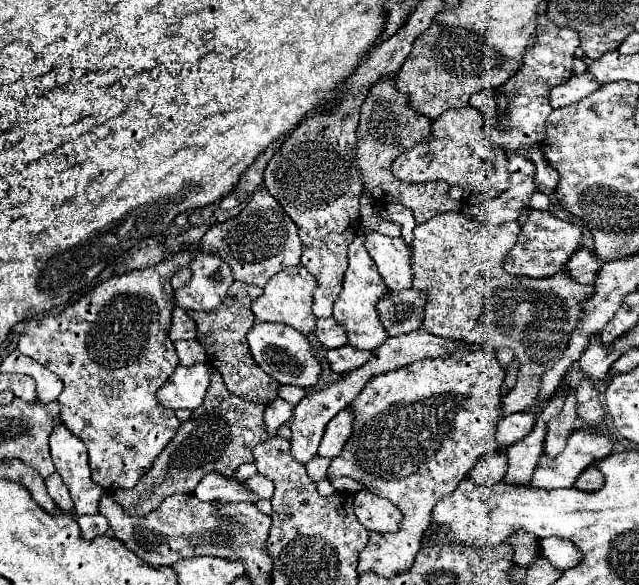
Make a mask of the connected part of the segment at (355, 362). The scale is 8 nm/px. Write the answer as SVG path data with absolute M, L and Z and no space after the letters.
M346 344L346 346L342 346L342 348L328 350L326 358L328 358L328 362L330 362L332 372L344 374L344 372L352 372L352 370L360 368L364 362L368 362L370 352L360 350L360 348L354 348L354 346Z

